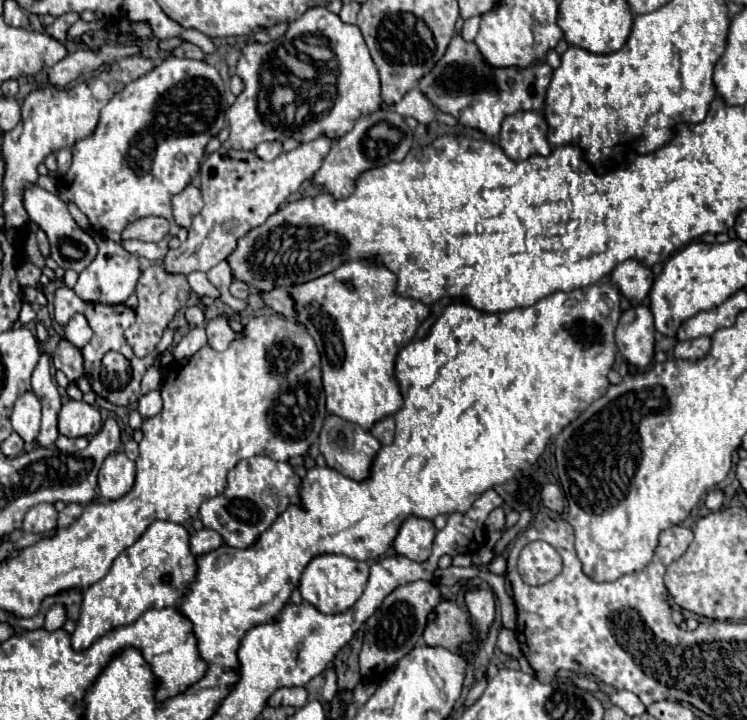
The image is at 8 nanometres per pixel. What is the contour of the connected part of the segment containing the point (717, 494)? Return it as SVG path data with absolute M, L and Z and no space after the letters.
M714 489L714 491L710 491L708 497L706 497L706 507L708 507L710 511L718 511L718 509L722 507L722 501L724 501L724 493L722 493L720 489Z

